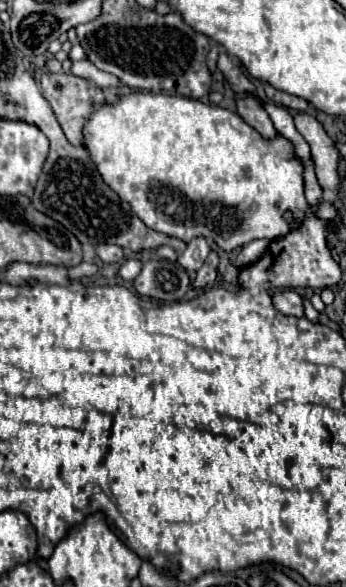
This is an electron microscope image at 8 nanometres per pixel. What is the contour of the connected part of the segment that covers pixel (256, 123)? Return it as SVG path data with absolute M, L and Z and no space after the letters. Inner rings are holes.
M246 95L246 97L238 99L238 101L236 101L236 109L238 109L238 115L240 115L248 125L252 125L262 137L272 139L272 137L276 135L276 129L274 129L270 117L268 117L264 105L262 105L256 97Z

